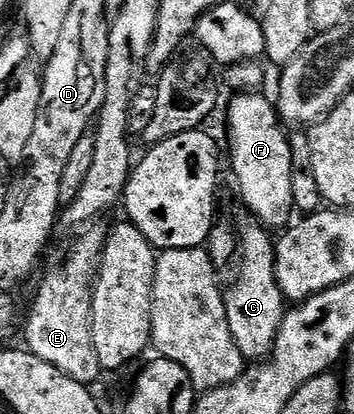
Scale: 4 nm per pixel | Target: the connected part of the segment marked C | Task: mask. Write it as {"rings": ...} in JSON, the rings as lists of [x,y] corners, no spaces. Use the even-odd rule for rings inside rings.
{"rings":[[[262,225],[254,226],[238,232],[237,267],[239,263],[239,276],[236,277],[231,291],[229,287],[225,298],[227,301],[227,316],[229,317],[229,333],[233,333],[233,341],[237,341],[237,349],[241,349],[244,360],[263,361],[270,356],[271,346],[274,345],[279,332],[279,326],[285,314],[285,300],[275,280],[275,243],[273,242],[272,232]]]}

